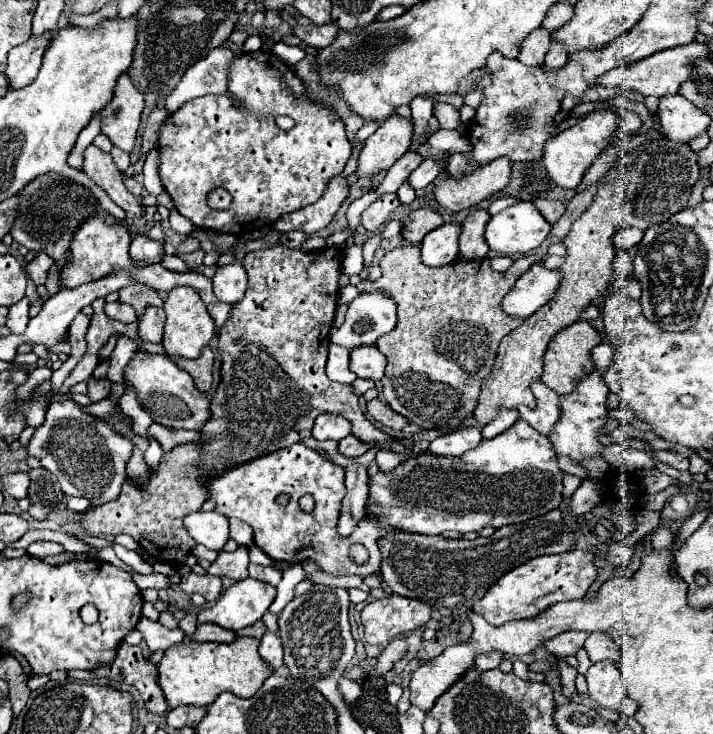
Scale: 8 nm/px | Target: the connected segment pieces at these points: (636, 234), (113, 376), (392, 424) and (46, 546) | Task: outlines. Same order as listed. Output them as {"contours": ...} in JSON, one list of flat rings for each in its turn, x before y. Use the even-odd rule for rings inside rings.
{"contours":[[[623,228,615,234,613,244,615,244,615,252,629,252,633,246,639,244,639,240,643,238,643,232,637,228]],[[121,336,113,350,109,361,110,367,107,373,107,378,112,383,123,384,123,370,128,364,133,354,138,351,138,342,131,340,126,336]],[[379,398,367,402,367,412,377,420,381,422,383,426,389,426,393,430,401,430,405,424,407,424,407,418,403,418,401,414,393,412,387,404,383,404]],[[33,542,27,552,35,558,45,558,45,556,55,556,55,554,61,554,63,552,63,546,61,544,53,544,53,542]]]}

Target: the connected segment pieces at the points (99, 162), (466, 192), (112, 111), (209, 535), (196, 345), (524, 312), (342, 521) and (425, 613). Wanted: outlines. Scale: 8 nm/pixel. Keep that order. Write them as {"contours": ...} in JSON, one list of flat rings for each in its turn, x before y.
{"contours":[[[89,144,83,152,83,172,97,184,101,186,113,202,117,202,127,214,141,214,141,198,135,198,133,194,127,192,123,178,111,158,111,154,99,150,97,146]],[[495,158,463,176,465,178,445,176,435,184,435,200,451,212,473,208,481,200,503,190,511,178,511,166,507,158]],[[123,74,117,80,113,100,101,110,101,132,117,148,131,152,135,146,135,134,139,128,143,106,143,96,139,96,131,78]],[[191,512,183,518,183,524,197,544,221,552,229,540,227,516,219,512]],[[175,286,165,300,163,306,165,314,167,314,167,322,165,322,165,334,163,334,163,348,165,354,169,358,181,356,181,358,191,358,195,360,201,354,201,348,209,344,209,340,213,338,213,334,217,332,213,318,209,316,201,296,197,294,195,288,189,286]],[[533,264,503,298,503,310,515,318,529,318,553,298,559,278,559,270,547,270,543,264]],[[351,462,345,468,345,486,347,494,343,498,343,516,339,518,339,534,349,536,351,530,355,530,355,522,365,514,365,502,367,502,367,468,363,464]],[[389,594,387,598,375,600,363,608,363,638,369,644,387,644,397,634,425,626,429,618,431,608,427,604]]]}

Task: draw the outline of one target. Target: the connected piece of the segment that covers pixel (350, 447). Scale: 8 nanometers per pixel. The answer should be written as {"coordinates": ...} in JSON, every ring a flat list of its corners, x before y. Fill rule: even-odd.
{"coordinates":[[349,434,347,438,343,438,343,440,339,442,339,452,341,452,343,456,347,456,347,458,357,458,357,456,365,454,369,448,371,448,371,444,365,444,363,440,359,440,359,438,353,436,353,434]]}

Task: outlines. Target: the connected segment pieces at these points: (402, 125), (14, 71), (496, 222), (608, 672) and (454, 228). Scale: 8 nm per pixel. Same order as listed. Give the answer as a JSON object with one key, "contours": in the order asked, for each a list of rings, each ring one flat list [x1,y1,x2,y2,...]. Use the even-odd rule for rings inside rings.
{"contours":[[[393,114,387,118,375,134,371,134,359,154,357,176,373,178,375,174,389,170,395,160,399,160,411,146,413,120]],[[45,32,41,36,31,36,23,46,17,46,15,50,11,50,7,58,7,70,5,70,11,82,11,88,23,88,35,80,41,68,43,54,49,46,49,40,51,40,51,34]],[[517,202,515,206,491,216,485,240,493,254,517,256,537,248,549,230,551,224,533,206,533,202]],[[597,662,587,674,587,690,589,698,593,698,599,706,613,708,621,716,633,716,637,712,637,702,629,698,623,676,619,674,619,666,615,662]],[[443,224,431,230,421,242,421,260,433,268,453,262,459,254,459,234,459,224]]]}

